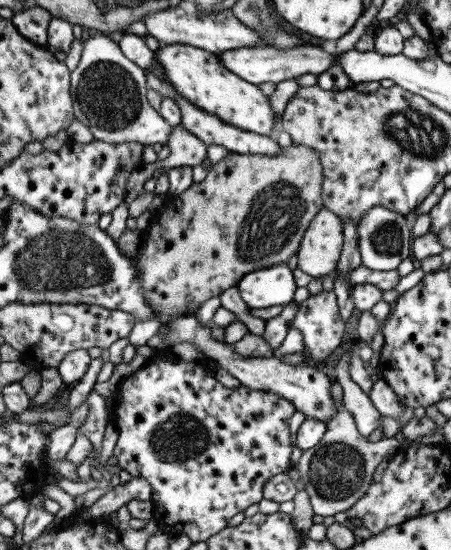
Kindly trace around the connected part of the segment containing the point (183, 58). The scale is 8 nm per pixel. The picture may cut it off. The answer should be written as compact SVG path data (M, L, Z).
M172 43L161 44L155 51L155 59L165 69L168 83L188 103L239 129L276 137L273 133L276 116L268 97L263 95L258 86L231 72L217 54L187 44Z

